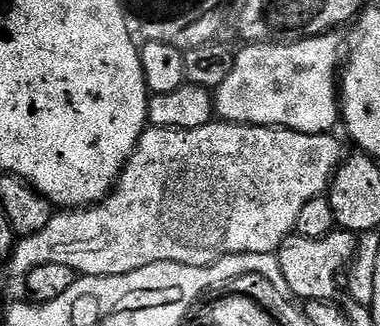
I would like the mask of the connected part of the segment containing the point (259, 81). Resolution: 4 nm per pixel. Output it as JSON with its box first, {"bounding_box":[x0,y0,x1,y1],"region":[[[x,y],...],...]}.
{"bounding_box":[213,32,341,133],"region":[[[338,32],[323,33],[319,37],[310,37],[304,41],[294,41],[288,45],[273,45],[273,44],[253,44],[242,46],[241,51],[236,52],[234,67],[225,82],[221,83],[213,96],[215,99],[215,114],[225,123],[239,125],[257,125],[267,128],[278,127],[281,129],[292,129],[298,133],[331,133],[334,130],[334,125],[337,126],[341,121],[341,53],[339,57],[339,36]]]}

